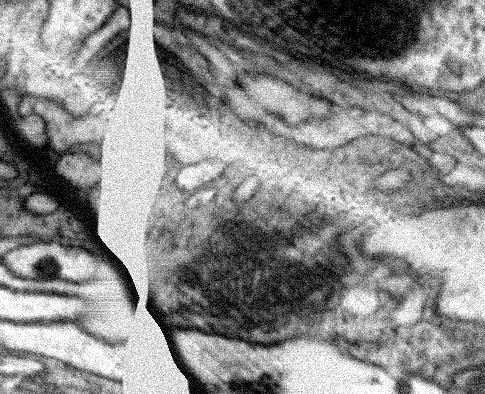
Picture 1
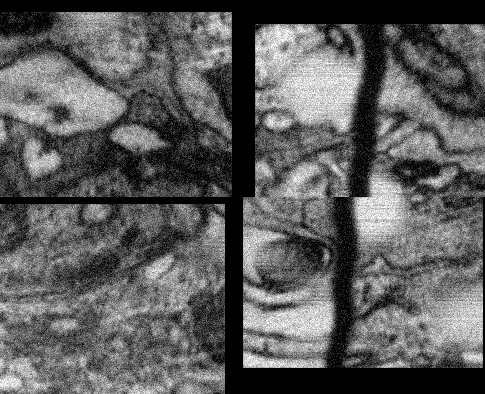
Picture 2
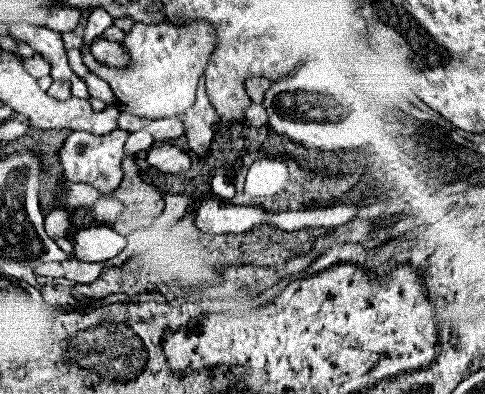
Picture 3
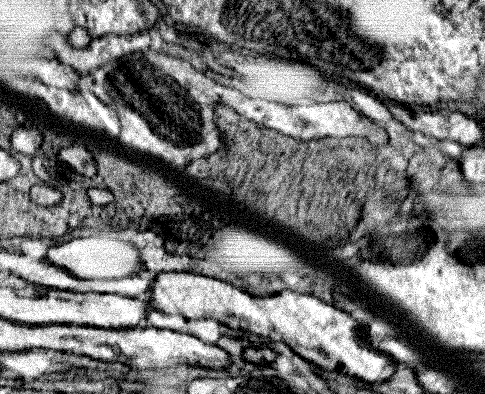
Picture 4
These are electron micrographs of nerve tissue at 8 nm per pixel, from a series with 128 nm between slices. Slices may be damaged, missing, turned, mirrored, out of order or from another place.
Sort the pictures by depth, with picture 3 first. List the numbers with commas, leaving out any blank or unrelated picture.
3, 2, 1, 4

